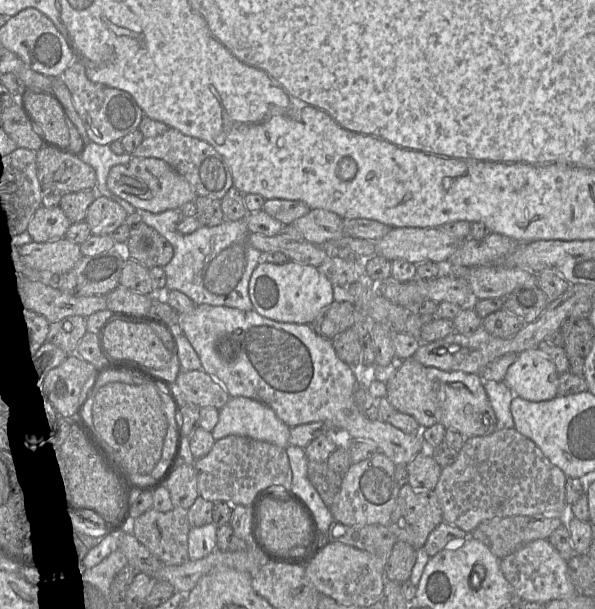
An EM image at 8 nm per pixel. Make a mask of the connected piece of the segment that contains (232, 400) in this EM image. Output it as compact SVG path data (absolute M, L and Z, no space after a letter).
M230 397L219 409L219 420L211 433L215 441L236 435L286 448L290 427L270 407L249 398Z

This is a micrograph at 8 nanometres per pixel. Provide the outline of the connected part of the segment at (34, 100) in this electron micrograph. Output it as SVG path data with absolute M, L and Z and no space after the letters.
M31 90L25 96L25 103L41 136L48 141L70 148L70 134L63 105L53 94Z

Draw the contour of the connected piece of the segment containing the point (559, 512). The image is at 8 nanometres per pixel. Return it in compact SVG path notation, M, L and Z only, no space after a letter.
M509 428L465 439L456 461L442 468L435 492L442 506L443 520L470 534L480 523L493 518L534 514L566 517L569 507L566 502L566 480L565 473L552 464L532 440L515 428Z

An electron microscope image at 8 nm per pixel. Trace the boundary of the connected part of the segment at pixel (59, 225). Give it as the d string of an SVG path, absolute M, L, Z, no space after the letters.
M41 205L33 214L29 227L38 240L54 240L66 235L72 222L61 207Z

